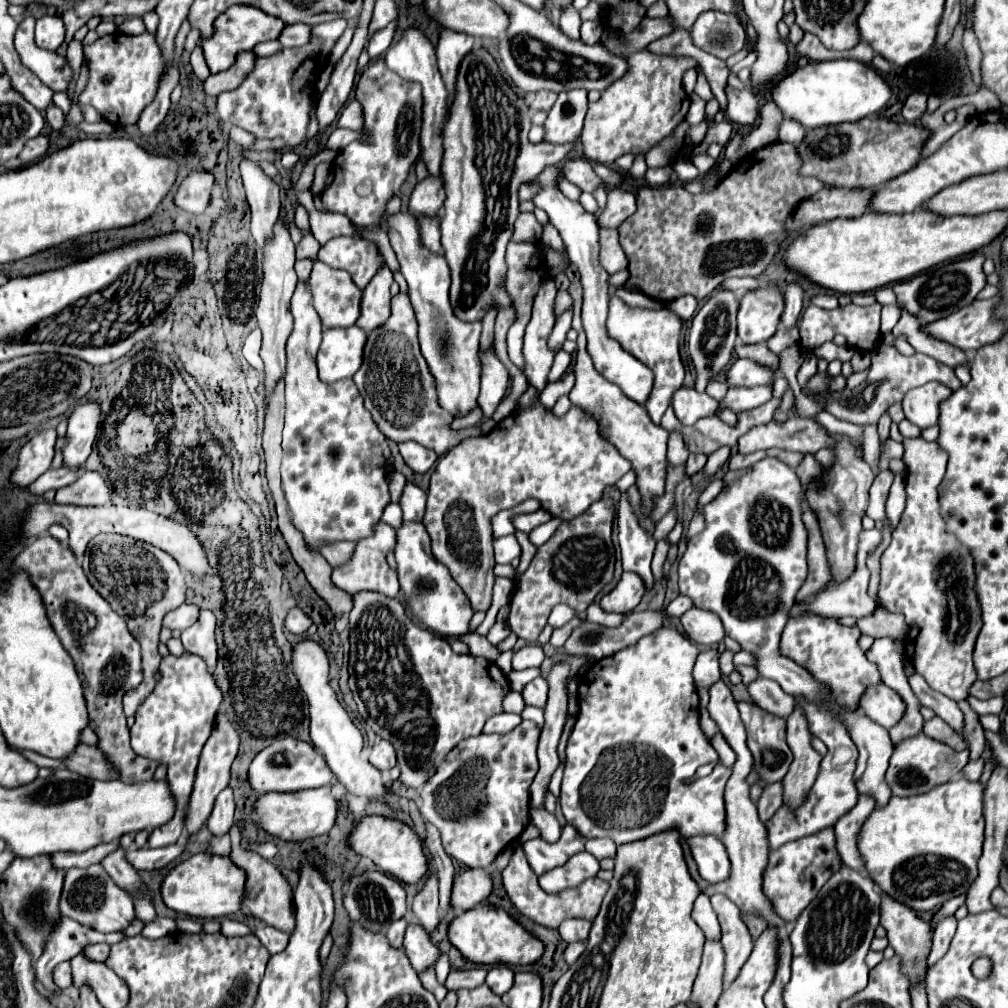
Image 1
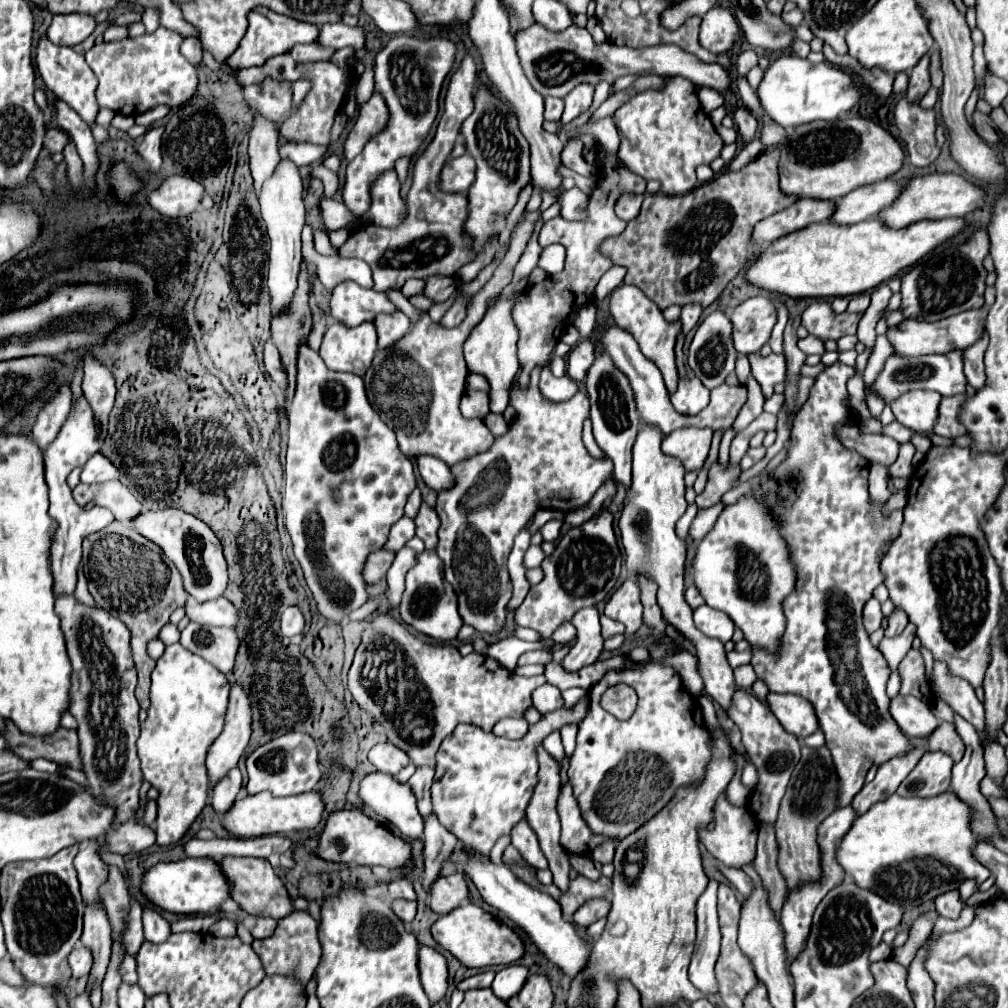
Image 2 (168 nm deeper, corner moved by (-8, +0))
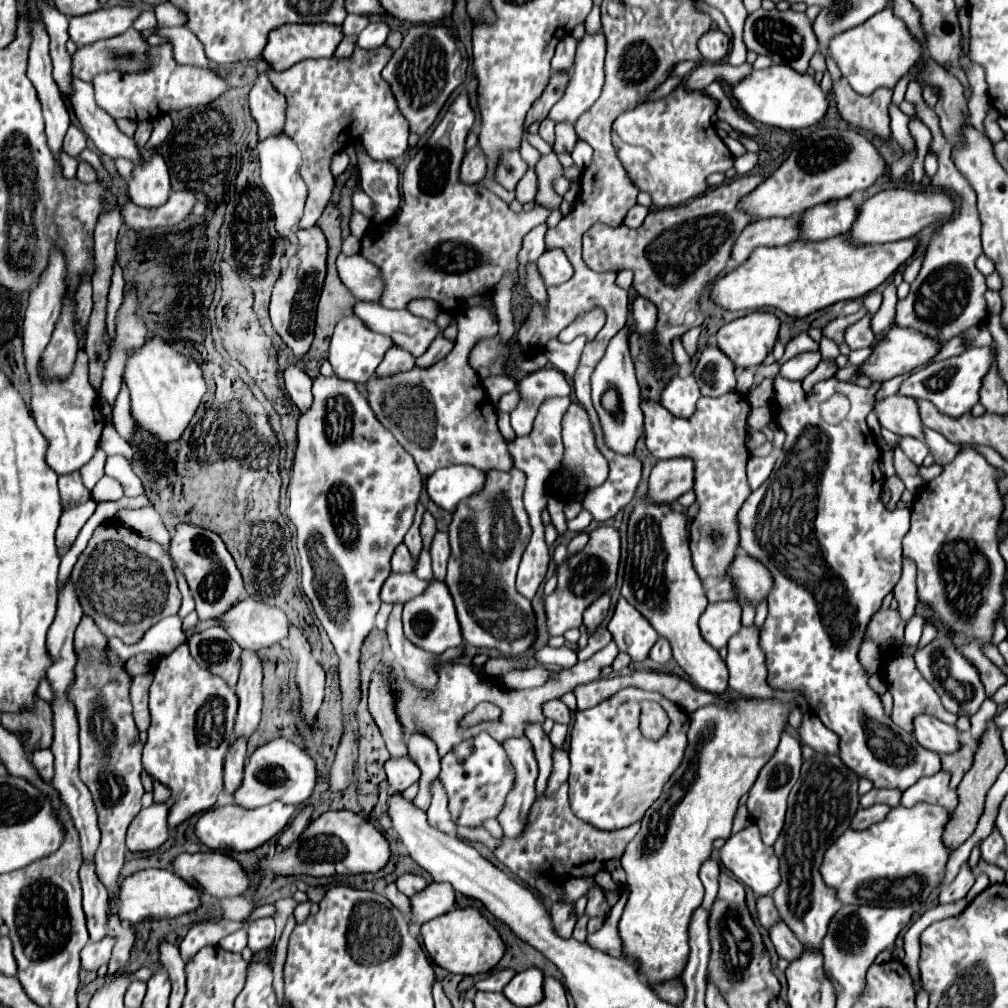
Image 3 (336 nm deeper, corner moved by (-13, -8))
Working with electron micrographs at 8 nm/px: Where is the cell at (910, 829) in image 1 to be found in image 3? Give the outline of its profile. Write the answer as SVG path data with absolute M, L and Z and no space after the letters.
M919 802L911 808L895 806L883 822L865 830L847 830L823 856L821 876L837 890L843 904L881 908L919 906L941 884L951 850L943 844L943 830L951 814L933 804Z

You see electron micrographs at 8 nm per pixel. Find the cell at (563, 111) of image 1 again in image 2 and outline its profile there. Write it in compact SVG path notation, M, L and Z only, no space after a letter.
M578 84L572 92L568 92L568 96L564 96L564 114L560 118L560 124L568 124L580 112L588 110L592 104L592 94L594 94L592 84Z

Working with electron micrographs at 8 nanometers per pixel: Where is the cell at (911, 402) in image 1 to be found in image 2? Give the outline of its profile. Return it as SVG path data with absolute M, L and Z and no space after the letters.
M912 390L906 392L904 396L892 400L890 408L894 412L894 418L920 434L932 432L932 426L936 424L938 418L938 404L942 396L938 392L928 392L928 390Z

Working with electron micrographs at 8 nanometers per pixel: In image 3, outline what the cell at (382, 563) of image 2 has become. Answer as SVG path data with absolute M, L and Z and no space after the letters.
M393 572L383 588L381 588L381 600L383 602L389 602L389 604L395 604L395 602L407 602L411 600L413 596L421 594L425 590L425 584L423 580L419 580L413 572L405 572L405 574L399 574L399 572Z

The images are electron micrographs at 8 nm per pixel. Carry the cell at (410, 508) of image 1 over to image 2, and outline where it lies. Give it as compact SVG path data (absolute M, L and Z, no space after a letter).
M422 504L418 516L416 516L416 536L424 540L428 550L436 550L438 544L438 528L440 528L440 518L434 508L428 504Z

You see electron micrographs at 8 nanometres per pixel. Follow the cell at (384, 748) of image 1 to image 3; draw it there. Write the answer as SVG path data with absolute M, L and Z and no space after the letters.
M401 756L401 758L389 758L385 762L385 774L387 774L391 790L403 792L411 784L419 782L421 772L419 772L417 764L409 756Z

